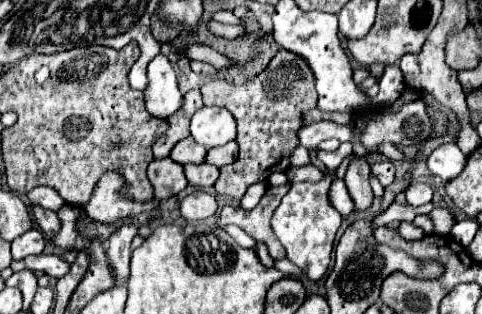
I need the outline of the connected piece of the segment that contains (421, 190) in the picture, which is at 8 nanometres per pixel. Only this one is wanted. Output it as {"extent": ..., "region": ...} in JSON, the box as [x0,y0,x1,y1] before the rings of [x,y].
{"extent":[405,184,433,206],"region":[[[411,184],[411,186],[407,188],[405,196],[407,196],[407,202],[409,202],[411,206],[423,206],[423,204],[431,202],[433,190],[431,190],[429,184]]]}

